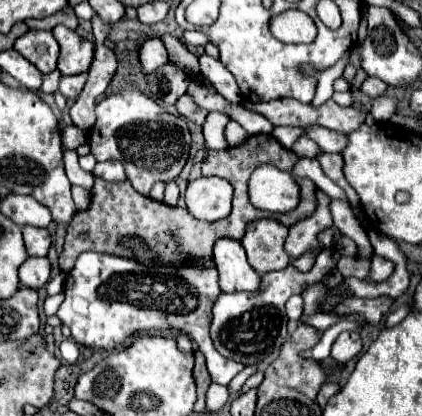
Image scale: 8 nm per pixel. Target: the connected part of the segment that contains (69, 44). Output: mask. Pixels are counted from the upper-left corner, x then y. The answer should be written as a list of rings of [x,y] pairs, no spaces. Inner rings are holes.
[[[57,25],[53,29],[53,37],[57,39],[59,47],[61,47],[61,55],[59,55],[59,63],[57,69],[63,75],[77,75],[89,69],[91,61],[93,61],[93,43],[83,39],[81,35],[77,35],[75,31]]]

